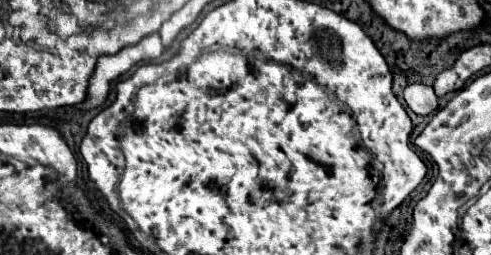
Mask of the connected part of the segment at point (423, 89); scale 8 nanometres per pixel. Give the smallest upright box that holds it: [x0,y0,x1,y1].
[403,84,437,114]

